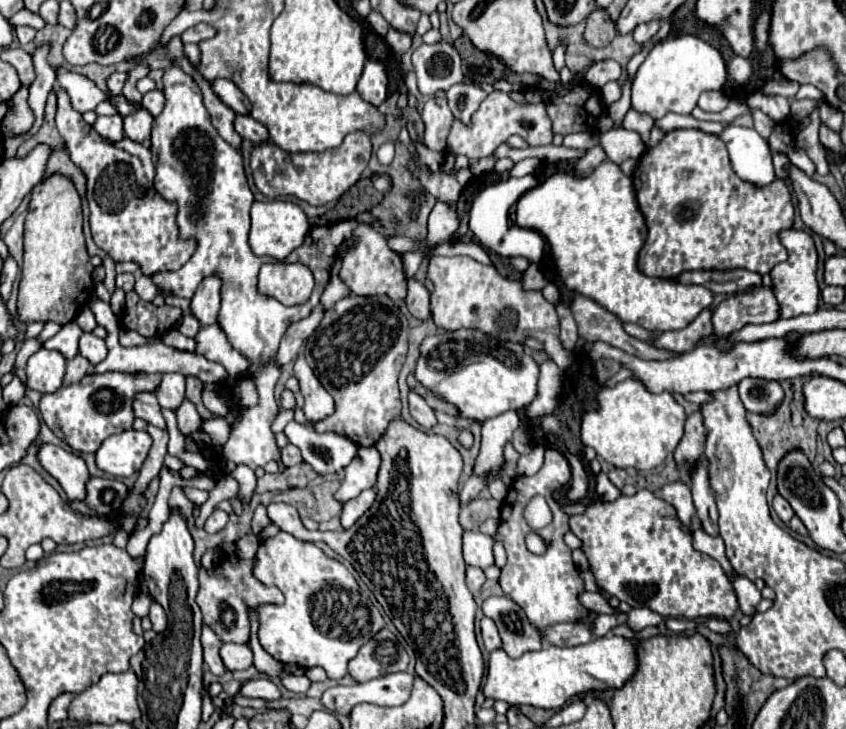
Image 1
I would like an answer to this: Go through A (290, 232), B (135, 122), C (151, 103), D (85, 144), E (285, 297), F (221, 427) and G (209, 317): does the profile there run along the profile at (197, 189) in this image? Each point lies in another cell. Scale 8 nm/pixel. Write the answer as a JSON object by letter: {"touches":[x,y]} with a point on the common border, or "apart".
{"A":{"touches":[248,238]},"B":{"touches":[151,127]},"C":{"touches":[163,104]},"D":{"touches":[176,218]},"E":{"touches":[268,296]},"F":{"touches":[227,436]},"G":{"touches":[220,291]}}

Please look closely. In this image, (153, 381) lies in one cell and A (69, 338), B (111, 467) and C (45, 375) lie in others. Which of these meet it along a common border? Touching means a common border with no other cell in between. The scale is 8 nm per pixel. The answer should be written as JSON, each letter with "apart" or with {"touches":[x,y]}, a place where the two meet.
{"A":"apart","B":{"touches":[111,435]},"C":{"touches":[53,391]}}

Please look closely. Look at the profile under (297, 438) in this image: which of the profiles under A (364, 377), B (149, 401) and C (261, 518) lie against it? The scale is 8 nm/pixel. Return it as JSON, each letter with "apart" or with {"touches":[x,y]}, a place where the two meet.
{"A":{"touches":[334,433]},"B":"apart","C":"apart"}

